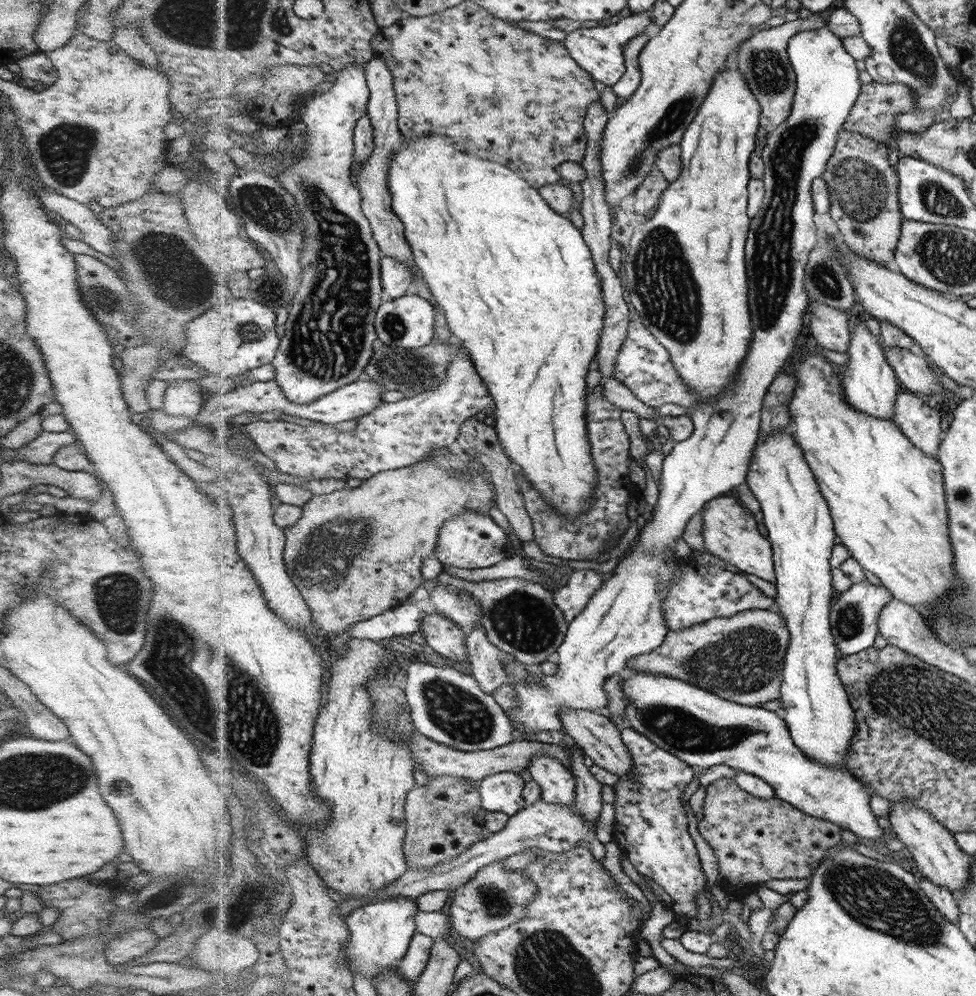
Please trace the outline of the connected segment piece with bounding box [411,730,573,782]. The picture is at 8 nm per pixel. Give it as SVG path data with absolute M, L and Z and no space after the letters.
M416 730L411 738L411 749L415 758L415 764L421 764L423 770L430 778L460 776L479 782L491 774L508 771L519 773L522 768L527 768L531 764L531 760L538 755L550 755L560 759L570 772L573 769L571 768L571 758L567 753L566 747L562 747L560 744L554 745L552 743L527 741L524 739L515 739L507 745L496 747L495 749L464 752L464 750L458 750L453 746L432 740L432 738L428 738L428 736L424 736L422 732Z

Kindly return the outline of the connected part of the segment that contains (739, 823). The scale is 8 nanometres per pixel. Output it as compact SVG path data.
M720 778L707 786L703 804L703 819L697 824L700 836L708 842L718 859L718 873L721 885L744 902L748 892L755 892L768 880L788 878L809 878L818 867L824 852L841 843L841 828L829 820L806 814L799 807L792 806L777 796L756 798L739 786L733 778Z

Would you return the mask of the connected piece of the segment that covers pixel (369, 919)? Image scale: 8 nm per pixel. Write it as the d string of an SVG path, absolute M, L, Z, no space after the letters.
M414 897L394 898L366 904L357 908L346 923L352 930L351 943L347 946L347 960L355 974L363 974L370 979L380 976L387 968L397 968L407 957L413 938L417 935L418 914L422 912Z

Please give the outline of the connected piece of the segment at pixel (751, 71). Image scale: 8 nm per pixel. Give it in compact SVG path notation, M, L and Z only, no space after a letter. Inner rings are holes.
M832 9L822 12L814 12L807 19L796 19L786 21L784 24L759 30L742 45L739 46L735 55L735 64L742 71L748 85L750 85L755 97L758 99L760 107L763 108L764 125L778 127L783 125L791 116L794 110L794 96L797 88L795 69L791 66L791 61L787 55L788 42L799 32L814 30L827 26L827 20Z

